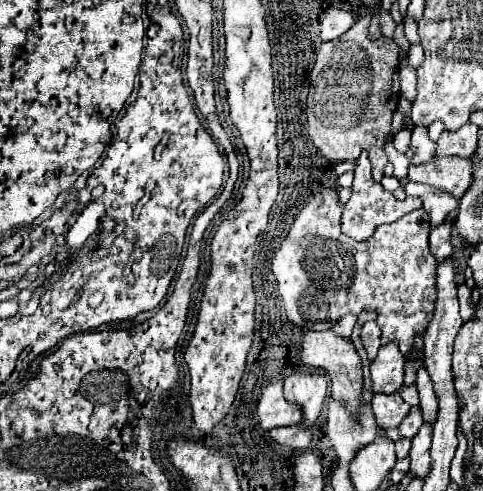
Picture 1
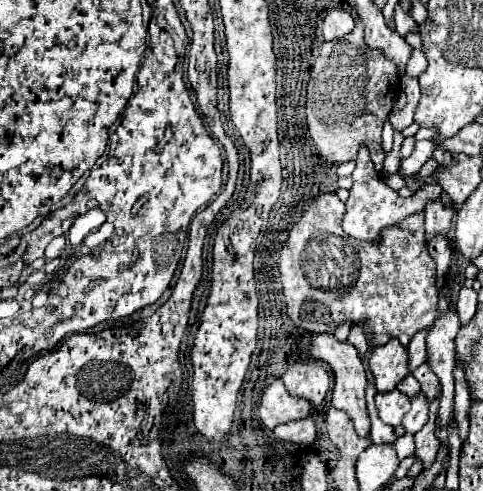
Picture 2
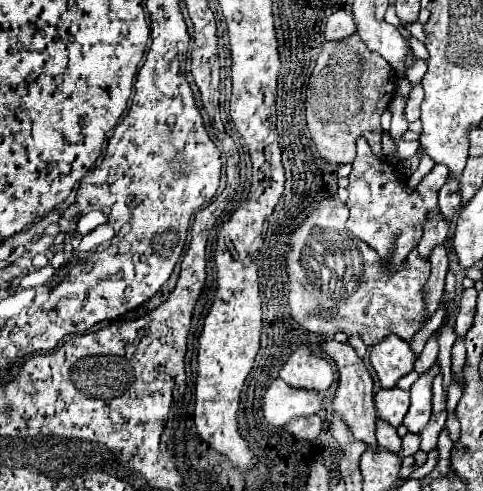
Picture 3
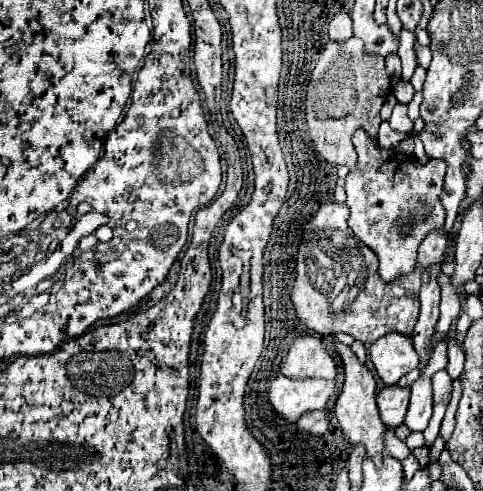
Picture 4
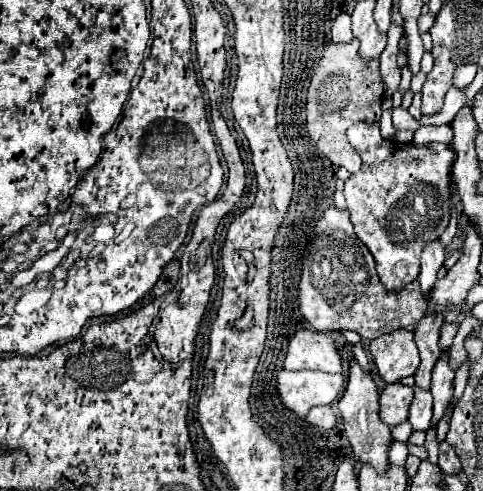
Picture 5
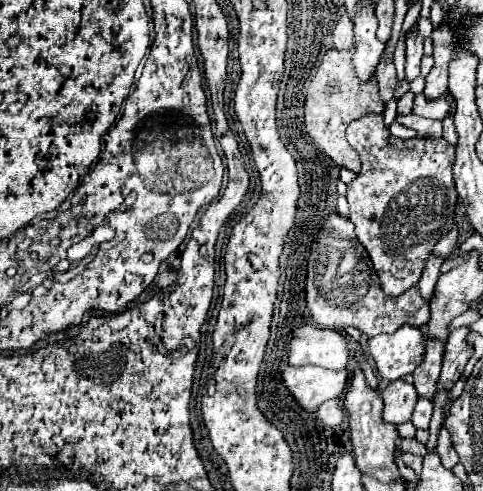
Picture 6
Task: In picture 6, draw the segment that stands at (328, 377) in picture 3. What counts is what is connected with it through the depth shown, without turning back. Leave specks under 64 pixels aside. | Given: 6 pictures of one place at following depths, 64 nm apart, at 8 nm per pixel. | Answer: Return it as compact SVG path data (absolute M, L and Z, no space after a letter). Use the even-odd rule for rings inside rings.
M312 324L300 326L294 332L290 342L290 358L292 366L314 364L322 368L340 370L346 368L350 360L346 334L332 328L318 328Z

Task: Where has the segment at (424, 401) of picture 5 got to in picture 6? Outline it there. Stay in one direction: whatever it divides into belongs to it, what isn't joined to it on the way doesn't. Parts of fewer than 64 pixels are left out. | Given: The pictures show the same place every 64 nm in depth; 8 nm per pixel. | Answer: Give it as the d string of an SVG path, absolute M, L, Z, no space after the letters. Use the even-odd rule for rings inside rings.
M418 398L418 404L414 408L414 414L412 414L412 424L416 428L428 428L428 422L432 418L432 400L428 398Z

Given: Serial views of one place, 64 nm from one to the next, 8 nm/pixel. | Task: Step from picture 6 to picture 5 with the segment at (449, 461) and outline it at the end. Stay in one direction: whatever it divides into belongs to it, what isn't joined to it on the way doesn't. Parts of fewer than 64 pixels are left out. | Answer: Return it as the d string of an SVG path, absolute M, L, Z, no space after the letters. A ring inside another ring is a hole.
M446 440L440 442L440 458L438 458L438 464L440 468L444 470L444 474L456 474L462 466L460 466L460 460L456 456L456 452L450 448L450 444Z

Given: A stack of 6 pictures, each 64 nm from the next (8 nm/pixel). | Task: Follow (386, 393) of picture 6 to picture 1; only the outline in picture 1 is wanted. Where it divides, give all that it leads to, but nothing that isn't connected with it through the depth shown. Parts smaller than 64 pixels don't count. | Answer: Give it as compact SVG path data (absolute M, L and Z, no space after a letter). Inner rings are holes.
M394 392L394 394L374 394L372 410L374 410L378 426L398 428L402 418L410 412L410 404L406 404L398 392Z

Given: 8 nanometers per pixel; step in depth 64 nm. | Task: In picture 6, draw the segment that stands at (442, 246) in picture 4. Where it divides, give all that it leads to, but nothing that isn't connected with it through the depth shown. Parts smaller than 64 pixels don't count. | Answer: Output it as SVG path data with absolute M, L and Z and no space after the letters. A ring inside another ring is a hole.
M430 256L428 262L426 262L426 268L424 268L424 272L422 272L422 278L420 278L420 282L418 282L418 290L420 290L420 294L422 294L422 298L424 298L426 302L432 300L432 292L434 292L434 288L436 288L436 280L438 280L438 276L440 276L440 264L442 264L440 258Z

